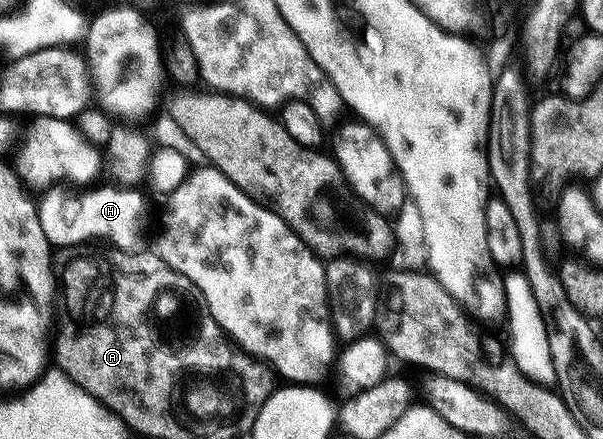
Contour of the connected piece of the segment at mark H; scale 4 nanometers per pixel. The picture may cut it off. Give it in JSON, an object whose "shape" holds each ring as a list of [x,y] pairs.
{"shape":[[[55,185],[53,187],[49,187],[48,190],[45,190],[43,194],[39,196],[38,206],[36,208],[36,212],[38,213],[38,221],[42,225],[42,233],[46,233],[46,237],[48,238],[49,243],[52,244],[53,248],[60,249],[60,247],[76,247],[79,243],[84,243],[87,239],[92,239],[97,235],[100,239],[109,239],[110,242],[113,243],[114,246],[117,247],[120,251],[136,251],[140,246],[143,245],[144,239],[144,195],[140,191],[127,191],[126,188],[122,187],[124,185],[112,185],[116,187],[96,187],[93,191],[84,191],[81,195],[67,195],[66,192],[63,191],[63,186]]]}

